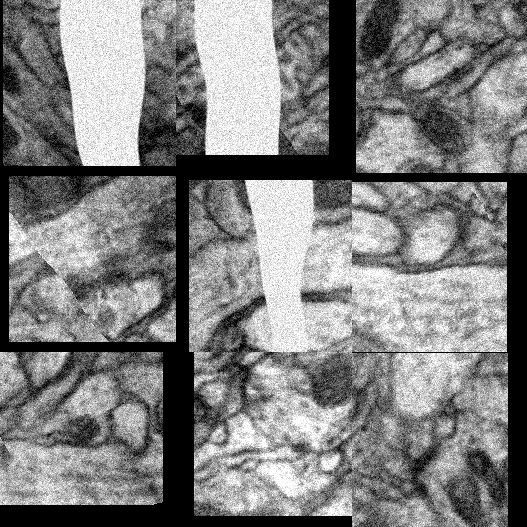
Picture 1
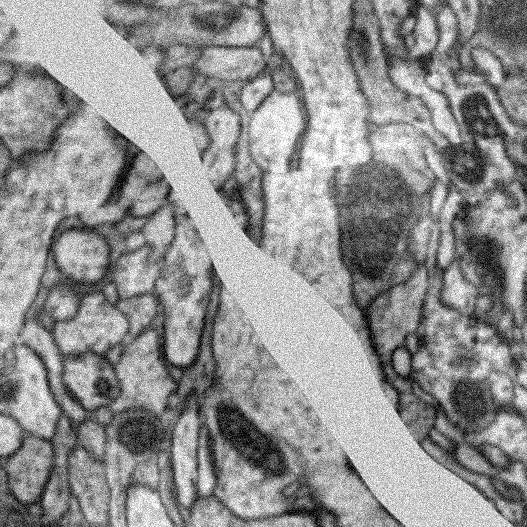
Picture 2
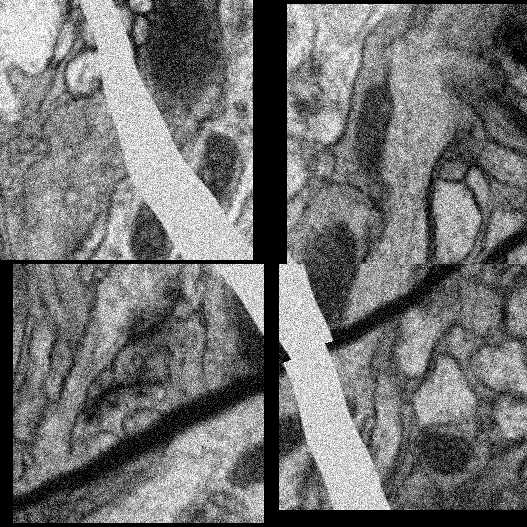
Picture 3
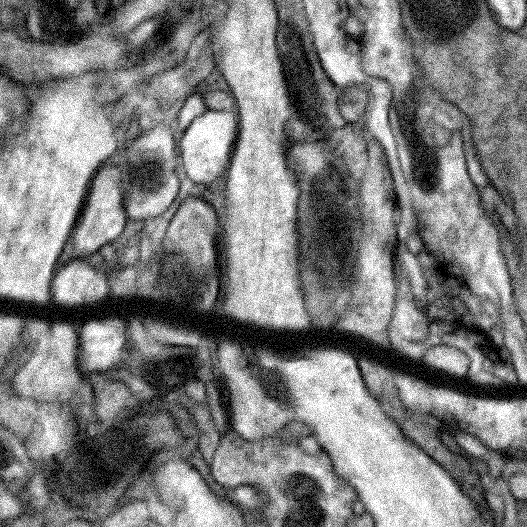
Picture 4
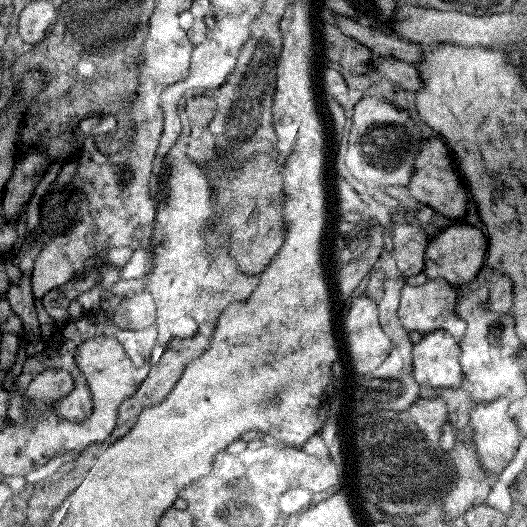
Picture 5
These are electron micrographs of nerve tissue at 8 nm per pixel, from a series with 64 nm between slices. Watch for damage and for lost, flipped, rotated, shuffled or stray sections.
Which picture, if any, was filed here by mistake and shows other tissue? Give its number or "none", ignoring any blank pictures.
none

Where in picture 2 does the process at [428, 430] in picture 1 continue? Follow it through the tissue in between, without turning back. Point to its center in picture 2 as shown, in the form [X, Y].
[325, 520]

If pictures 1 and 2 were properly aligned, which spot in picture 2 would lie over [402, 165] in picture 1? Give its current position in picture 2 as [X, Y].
[124, 379]

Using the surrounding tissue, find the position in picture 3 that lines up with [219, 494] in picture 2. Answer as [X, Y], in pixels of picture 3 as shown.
[292, 503]

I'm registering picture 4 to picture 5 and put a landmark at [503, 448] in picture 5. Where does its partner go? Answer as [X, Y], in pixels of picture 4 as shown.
[39, 445]

